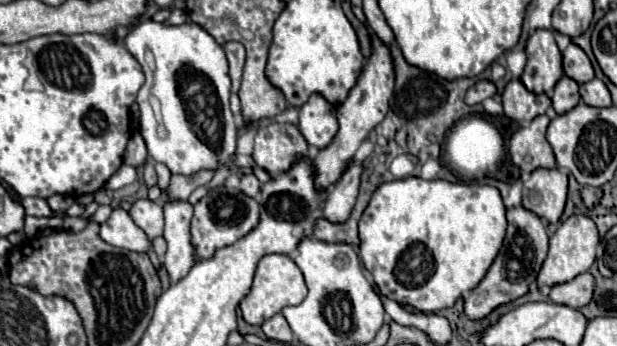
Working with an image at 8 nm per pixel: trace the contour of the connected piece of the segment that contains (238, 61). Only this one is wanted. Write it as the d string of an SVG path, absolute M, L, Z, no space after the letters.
M226 42L222 48L226 52L228 66L230 66L232 92L238 92L240 78L242 78L242 68L244 68L244 46L242 46L242 42Z

